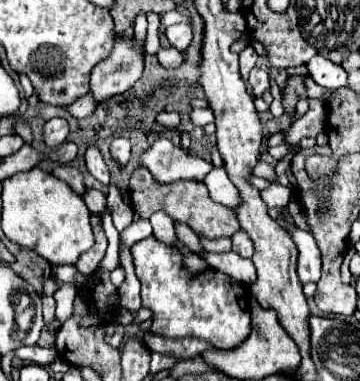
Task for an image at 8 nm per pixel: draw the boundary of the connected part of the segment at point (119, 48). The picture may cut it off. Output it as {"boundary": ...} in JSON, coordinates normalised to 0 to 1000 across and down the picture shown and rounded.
{"boundary":[[[319,87],[303,150],[253,186],[253,244],[269,270],[358,239],[397,192],[397,150],[397,118],[375,97]]]}

